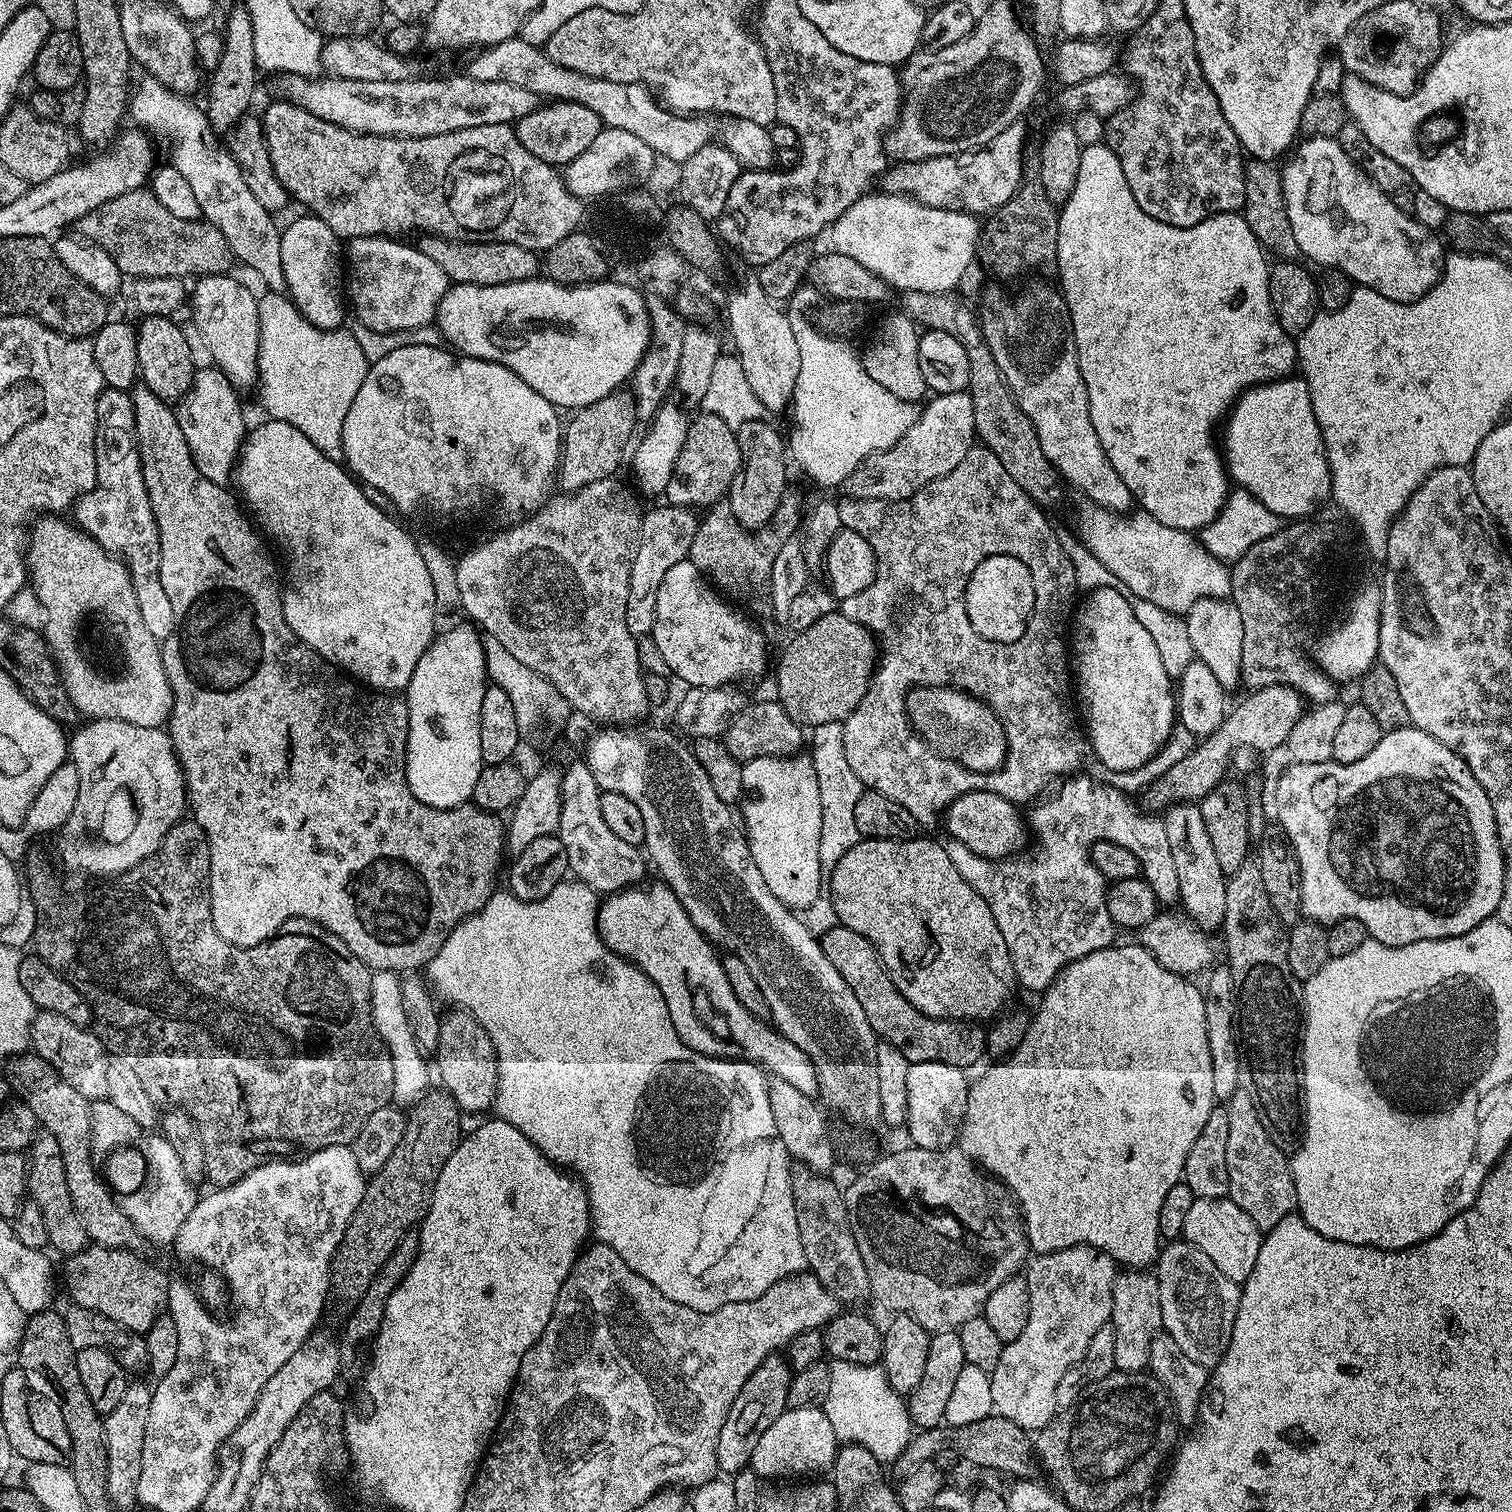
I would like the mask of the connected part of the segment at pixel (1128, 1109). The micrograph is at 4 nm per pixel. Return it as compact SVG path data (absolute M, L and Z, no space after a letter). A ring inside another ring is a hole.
M1139 943L1120 944L1099 952L1086 954L1082 960L1076 960L1073 964L1067 964L1060 972L1056 980L1039 997L1040 1009L1034 1012L1029 1022L1028 1032L1017 1048L1004 1059L997 1059L992 1064L993 1068L988 1068L980 1077L971 1081L968 1090L968 1101L966 1102L966 1114L964 1120L960 1123L960 1135L958 1137L958 1147L960 1151L965 1152L968 1157L976 1163L985 1173L991 1174L997 1180L1003 1182L1008 1191L1016 1197L1016 1203L1020 1205L1020 1215L1024 1218L1024 1229L1028 1235L1028 1247L1033 1253L1043 1254L1045 1252L1057 1252L1070 1246L1079 1244L1089 1244L1098 1250L1105 1252L1110 1259L1116 1261L1117 1265L1123 1266L1128 1270L1144 1270L1149 1266L1155 1265L1156 1258L1160 1254L1162 1247L1162 1237L1158 1230L1158 1214L1162 1210L1162 1201L1166 1199L1166 1194L1175 1184L1181 1183L1186 1158L1189 1157L1190 1150L1193 1149L1194 1142L1197 1141L1198 1134L1202 1132L1202 1126L1209 1118L1210 1112L1217 1103L1214 1094L1214 1073L1210 1067L1210 1046L1206 1042L1206 1006L1204 1005L1204 993L1199 987L1192 985L1191 979L1180 976L1176 972L1166 970L1149 952L1143 951Z

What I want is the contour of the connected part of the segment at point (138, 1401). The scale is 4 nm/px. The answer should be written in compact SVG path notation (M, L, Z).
M138 1382L129 1383L125 1397L104 1419L107 1450L107 1493L113 1507L128 1510L138 1502L138 1481L142 1474L142 1447L146 1436L146 1421L149 1418L152 1391Z

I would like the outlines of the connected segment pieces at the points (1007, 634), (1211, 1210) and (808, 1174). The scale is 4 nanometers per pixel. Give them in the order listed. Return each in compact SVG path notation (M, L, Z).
M1007 554L990 556L974 573L970 586L964 591L967 617L975 632L988 641L1012 643L1020 638L1028 627L1029 609L1035 602L1035 588L1031 572L1018 558Z
M1225 1197L1197 1199L1186 1213L1186 1226L1184 1227L1183 1239L1190 1241L1226 1278L1242 1282L1254 1270L1254 1262L1258 1262L1258 1250L1262 1239L1261 1229L1238 1206L1233 1200Z
M795 1163L791 1172L791 1193L794 1194L798 1234L802 1241L807 1269L824 1288L834 1293L837 1301L854 1306L856 1302L871 1297L869 1274L858 1244L850 1230L849 1212L843 1191L825 1175L809 1170L804 1164Z

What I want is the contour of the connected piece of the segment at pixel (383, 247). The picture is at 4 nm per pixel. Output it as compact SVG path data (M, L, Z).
M363 236L347 241L346 244L346 292L348 300L362 325L374 331L396 332L410 330L429 325L436 316L436 308L442 297L448 292L450 281L448 276L439 269L435 261L415 245L404 244L405 241L384 236Z

